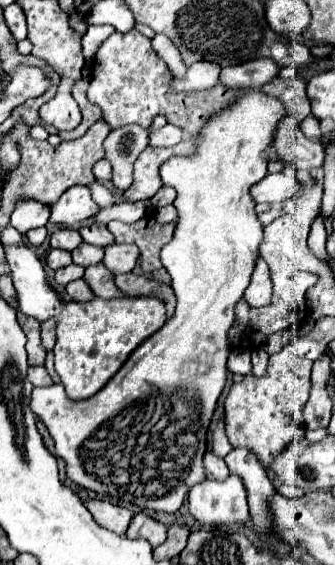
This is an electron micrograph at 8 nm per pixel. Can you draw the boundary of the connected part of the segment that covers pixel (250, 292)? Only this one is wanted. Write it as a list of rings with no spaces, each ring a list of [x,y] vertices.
[[[259,258],[255,262],[255,270],[251,274],[251,284],[245,290],[245,300],[253,306],[267,306],[267,302],[271,300],[271,280],[269,280],[269,270],[263,258]]]

